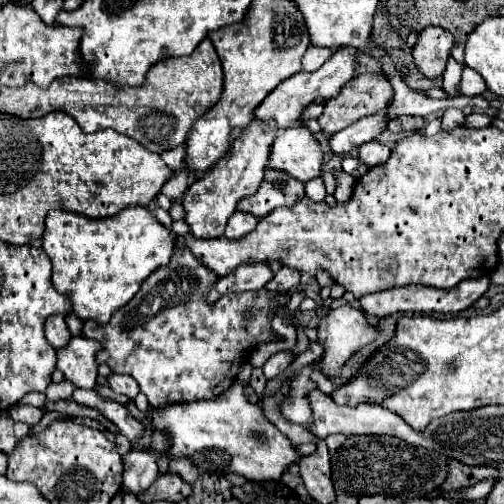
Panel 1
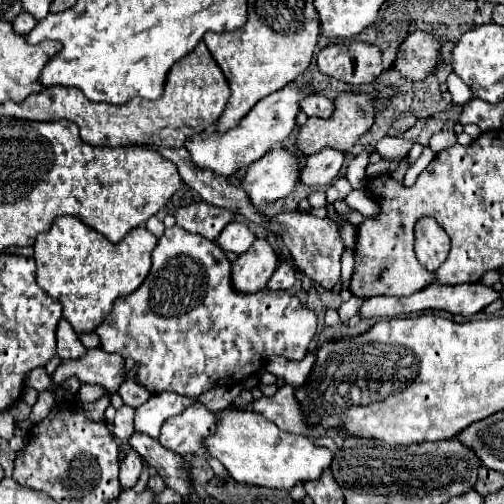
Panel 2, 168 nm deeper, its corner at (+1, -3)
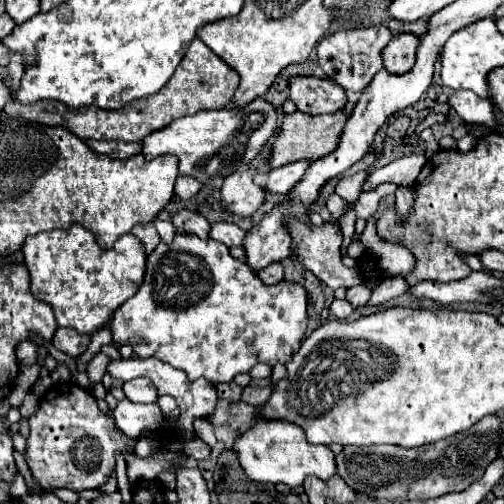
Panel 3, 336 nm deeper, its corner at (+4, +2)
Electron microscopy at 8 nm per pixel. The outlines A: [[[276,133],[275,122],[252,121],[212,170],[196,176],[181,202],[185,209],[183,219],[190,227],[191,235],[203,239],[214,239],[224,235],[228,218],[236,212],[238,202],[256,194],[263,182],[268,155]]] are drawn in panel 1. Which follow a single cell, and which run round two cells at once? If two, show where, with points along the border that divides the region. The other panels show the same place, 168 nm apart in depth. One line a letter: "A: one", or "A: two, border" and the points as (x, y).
A: one

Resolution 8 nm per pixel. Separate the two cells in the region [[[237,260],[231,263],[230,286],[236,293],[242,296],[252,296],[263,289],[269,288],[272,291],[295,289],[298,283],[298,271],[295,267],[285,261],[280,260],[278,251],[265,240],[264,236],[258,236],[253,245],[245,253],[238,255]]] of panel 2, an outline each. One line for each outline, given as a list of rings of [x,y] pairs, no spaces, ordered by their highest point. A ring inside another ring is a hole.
[[[258,236],[249,250],[238,256],[230,269],[230,286],[234,292],[252,296],[266,289],[280,262],[278,251],[271,247],[264,236]]]
[[[280,260],[278,267],[275,269],[273,275],[271,275],[267,282],[267,288],[272,291],[295,289],[295,283],[298,283],[298,271],[295,267],[285,261]]]

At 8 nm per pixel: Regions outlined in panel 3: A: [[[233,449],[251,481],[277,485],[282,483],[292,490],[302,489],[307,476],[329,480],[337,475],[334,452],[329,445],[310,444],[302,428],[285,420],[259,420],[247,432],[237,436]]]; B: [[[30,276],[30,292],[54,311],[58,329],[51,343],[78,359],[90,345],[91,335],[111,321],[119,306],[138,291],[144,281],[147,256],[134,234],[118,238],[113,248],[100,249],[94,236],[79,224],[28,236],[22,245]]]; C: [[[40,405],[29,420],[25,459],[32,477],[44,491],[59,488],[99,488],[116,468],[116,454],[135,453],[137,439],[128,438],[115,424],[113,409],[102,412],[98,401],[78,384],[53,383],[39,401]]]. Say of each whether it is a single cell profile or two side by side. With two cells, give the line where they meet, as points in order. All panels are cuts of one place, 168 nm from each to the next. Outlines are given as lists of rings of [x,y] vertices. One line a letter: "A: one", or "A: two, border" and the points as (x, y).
A: one
B: two, border (59, 327), (73, 327), (79, 333), (90, 335)
C: one

